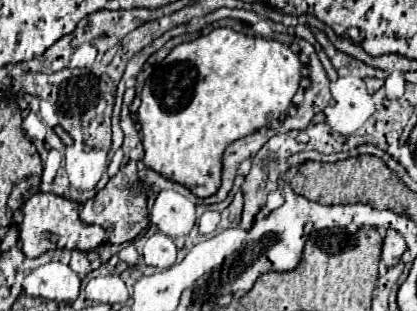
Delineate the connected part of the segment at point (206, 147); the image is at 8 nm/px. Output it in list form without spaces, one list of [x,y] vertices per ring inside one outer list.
[[[216,28],[212,30],[210,34],[206,36],[200,36],[192,42],[182,42],[180,46],[176,46],[152,72],[152,76],[144,82],[144,88],[142,88],[142,94],[140,94],[140,108],[138,108],[138,122],[140,122],[140,132],[142,132],[142,144],[144,144],[144,150],[146,150],[146,156],[144,156],[144,164],[148,168],[152,168],[154,172],[158,172],[160,176],[168,178],[168,180],[174,180],[182,186],[186,186],[194,196],[200,196],[200,198],[208,198],[212,196],[218,188],[220,188],[220,172],[222,172],[222,154],[226,150],[228,144],[268,126],[272,120],[278,120],[278,116],[282,112],[288,110],[288,106],[292,104],[292,96],[296,94],[298,86],[300,86],[300,60],[298,60],[298,54],[294,54],[286,44],[280,44],[276,40],[264,40],[264,38],[256,38],[256,36],[246,36],[246,34],[240,34],[232,28]]]

